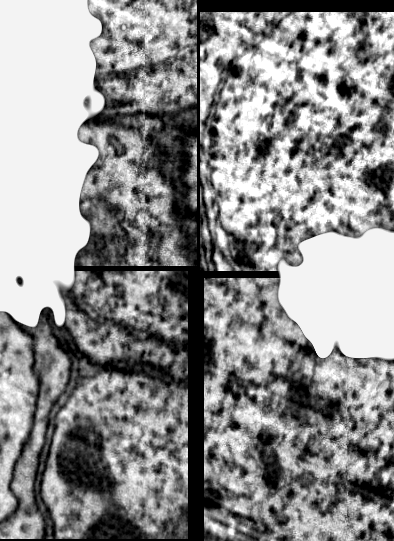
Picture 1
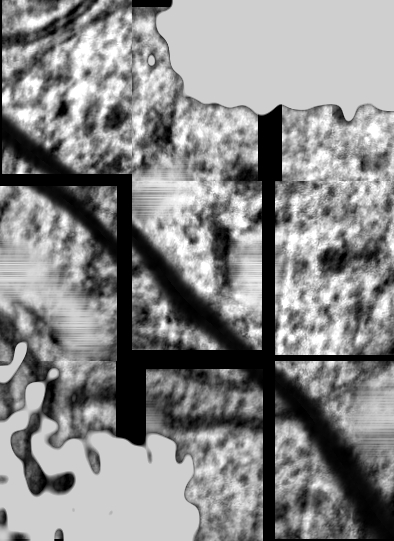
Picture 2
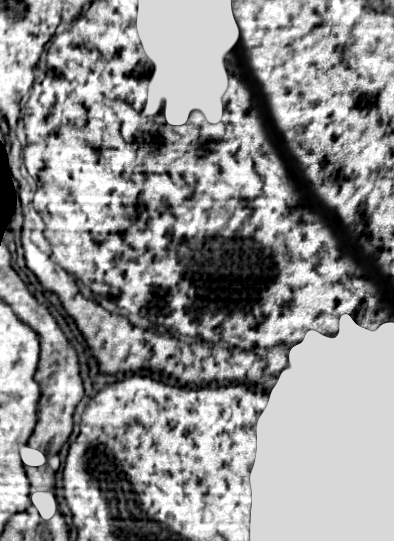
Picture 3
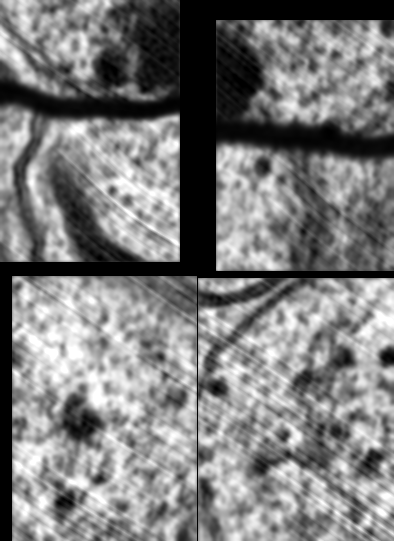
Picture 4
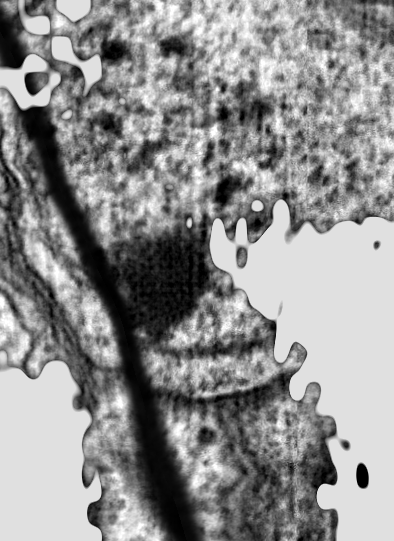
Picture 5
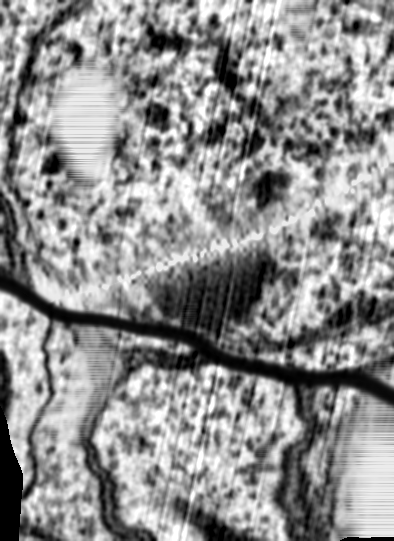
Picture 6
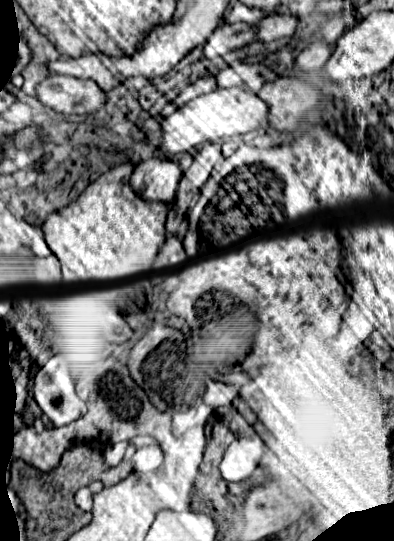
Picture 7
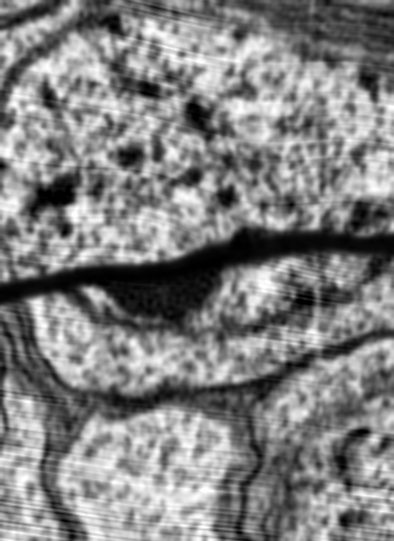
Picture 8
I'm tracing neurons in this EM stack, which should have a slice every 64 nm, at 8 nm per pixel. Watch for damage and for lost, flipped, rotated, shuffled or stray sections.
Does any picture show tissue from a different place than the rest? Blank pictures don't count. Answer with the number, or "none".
7

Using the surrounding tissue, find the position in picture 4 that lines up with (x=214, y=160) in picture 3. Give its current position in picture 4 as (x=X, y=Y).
(x=373, y=477)

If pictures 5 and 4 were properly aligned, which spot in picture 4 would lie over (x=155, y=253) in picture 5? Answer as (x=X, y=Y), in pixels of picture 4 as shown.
(x=165, y=14)

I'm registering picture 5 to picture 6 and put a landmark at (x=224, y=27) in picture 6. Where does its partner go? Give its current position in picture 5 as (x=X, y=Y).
(x=188, y=34)

